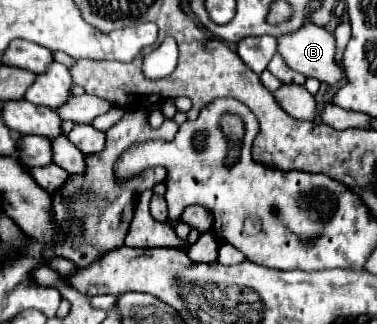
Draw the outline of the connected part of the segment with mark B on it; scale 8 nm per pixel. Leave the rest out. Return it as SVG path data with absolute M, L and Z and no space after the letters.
M305 24L301 30L293 32L293 34L287 34L287 36L279 36L277 38L279 42L279 48L277 52L285 58L285 62L301 72L303 76L307 78L315 78L319 82L325 82L329 86L337 84L343 80L345 72L343 72L343 66L341 62L337 62L337 46L335 46L335 36L331 32L327 32L325 28L319 28L319 26L313 26L313 24Z

